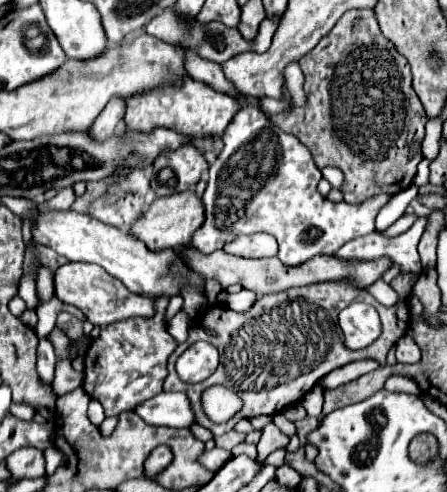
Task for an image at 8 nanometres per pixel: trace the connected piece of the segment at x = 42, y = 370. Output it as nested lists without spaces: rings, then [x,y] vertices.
[[[40,340],[40,344],[38,344],[38,376],[40,376],[40,382],[52,384],[54,364],[56,364],[56,360],[44,360],[44,340]]]

